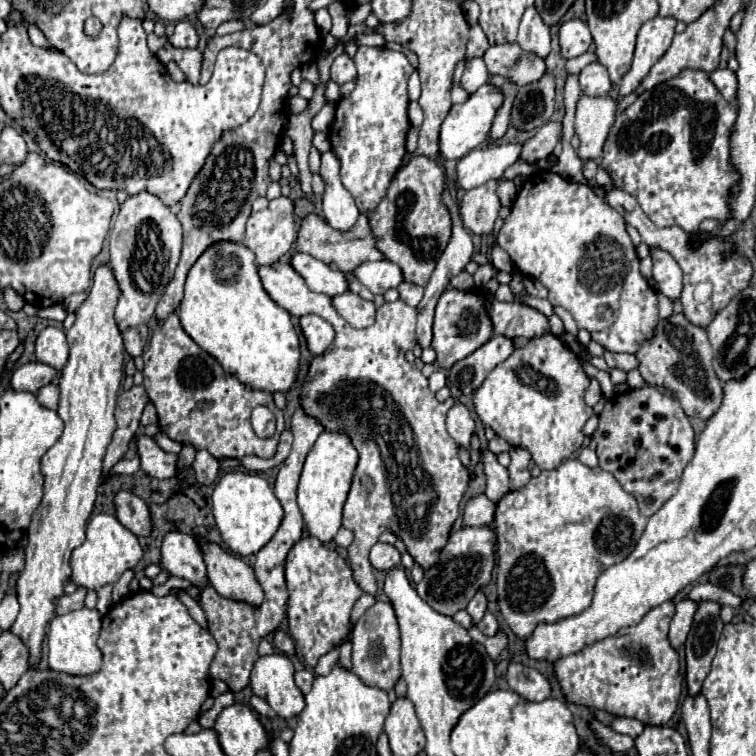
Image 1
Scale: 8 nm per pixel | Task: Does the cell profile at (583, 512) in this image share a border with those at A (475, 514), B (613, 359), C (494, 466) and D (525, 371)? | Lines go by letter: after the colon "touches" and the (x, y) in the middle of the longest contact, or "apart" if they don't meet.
A: touches (495, 512)
B: apart
C: touches (504, 495)
D: touches (559, 464)

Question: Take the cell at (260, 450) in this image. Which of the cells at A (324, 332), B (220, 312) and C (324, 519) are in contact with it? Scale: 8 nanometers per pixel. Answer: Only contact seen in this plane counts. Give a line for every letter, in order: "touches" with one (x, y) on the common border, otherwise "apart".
A: apart
B: touches (217, 360)
C: apart

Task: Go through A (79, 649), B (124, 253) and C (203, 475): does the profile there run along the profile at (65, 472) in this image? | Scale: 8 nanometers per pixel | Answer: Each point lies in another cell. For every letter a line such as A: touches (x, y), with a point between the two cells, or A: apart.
A: touches (48, 626)
B: touches (119, 296)
C: apart

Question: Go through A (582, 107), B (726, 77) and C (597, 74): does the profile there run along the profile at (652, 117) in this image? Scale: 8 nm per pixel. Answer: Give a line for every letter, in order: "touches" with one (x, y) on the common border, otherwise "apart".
A: touches (606, 137)
B: touches (719, 91)
C: apart

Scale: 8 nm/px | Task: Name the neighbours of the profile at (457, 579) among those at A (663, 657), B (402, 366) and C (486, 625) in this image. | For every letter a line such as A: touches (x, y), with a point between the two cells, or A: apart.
A: apart
B: touches (439, 553)
C: apart

